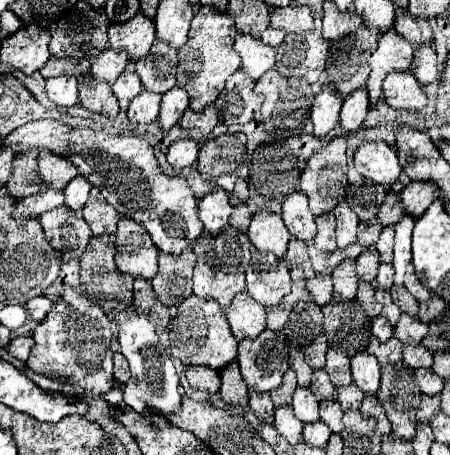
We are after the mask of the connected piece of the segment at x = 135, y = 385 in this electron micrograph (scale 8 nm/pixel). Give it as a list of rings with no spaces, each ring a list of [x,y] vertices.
[[[113,309],[113,319],[119,325],[119,335],[117,335],[119,351],[129,361],[131,367],[131,379],[123,393],[125,403],[139,413],[159,411],[159,415],[167,417],[181,403],[181,387],[179,387],[179,377],[175,373],[175,365],[159,343],[155,323],[149,317],[131,309],[123,311]]]

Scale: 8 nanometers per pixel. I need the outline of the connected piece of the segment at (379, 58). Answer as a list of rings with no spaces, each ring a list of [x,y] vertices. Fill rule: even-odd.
[[[389,29],[381,35],[377,51],[369,57],[371,75],[367,81],[367,91],[371,103],[377,103],[381,99],[381,83],[389,71],[397,69],[409,69],[413,61],[413,45],[403,39],[395,29]]]

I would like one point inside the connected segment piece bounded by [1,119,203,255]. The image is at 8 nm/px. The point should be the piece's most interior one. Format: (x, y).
(124, 167)

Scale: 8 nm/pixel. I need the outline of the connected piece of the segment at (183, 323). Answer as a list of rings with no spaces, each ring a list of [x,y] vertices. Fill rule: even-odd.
[[[197,295],[187,297],[177,307],[177,313],[173,317],[173,327],[169,331],[169,341],[171,341],[169,353],[175,359],[179,359],[183,365],[199,363],[219,371],[237,357],[237,341],[231,333],[225,311],[219,307],[215,299],[199,299]]]

